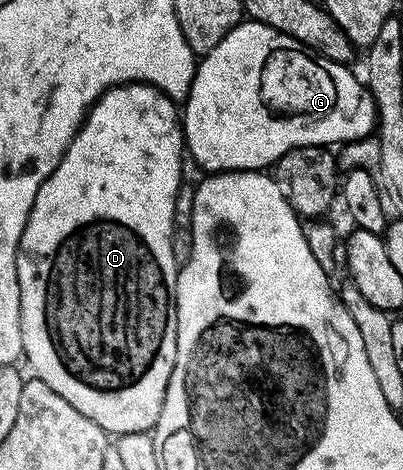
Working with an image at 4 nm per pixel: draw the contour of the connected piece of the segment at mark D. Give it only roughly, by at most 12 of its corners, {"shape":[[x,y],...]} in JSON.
{"shape":[[93,103],[17,247],[32,375],[106,434],[175,366],[179,108]]}

